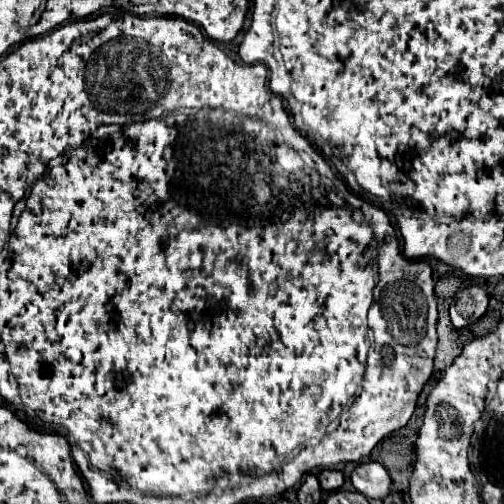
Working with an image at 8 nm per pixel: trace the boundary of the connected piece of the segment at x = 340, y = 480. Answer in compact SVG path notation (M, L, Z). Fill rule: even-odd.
M324 469L318 473L318 479L320 479L322 489L326 489L326 491L338 491L344 485L344 475L340 471Z

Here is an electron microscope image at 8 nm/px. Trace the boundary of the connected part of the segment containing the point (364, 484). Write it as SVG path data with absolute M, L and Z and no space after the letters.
M374 461L358 465L350 479L352 479L352 485L356 487L356 491L360 491L362 495L366 495L370 499L384 499L392 487L388 469Z

